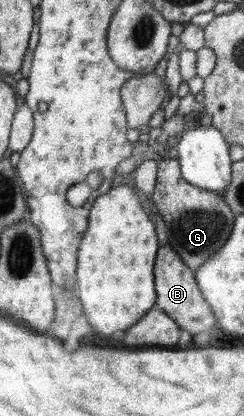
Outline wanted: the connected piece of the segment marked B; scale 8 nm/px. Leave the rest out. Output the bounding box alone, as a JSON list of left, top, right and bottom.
[153,243,217,337]

